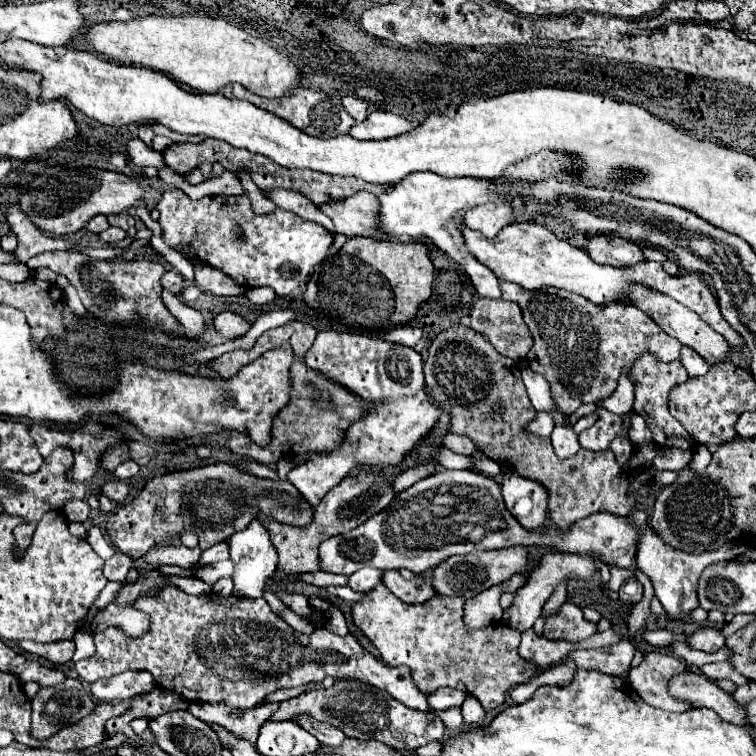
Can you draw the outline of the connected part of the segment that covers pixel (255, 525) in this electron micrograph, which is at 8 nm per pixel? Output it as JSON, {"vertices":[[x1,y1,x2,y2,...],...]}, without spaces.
{"vertices":[[254,518,250,526,242,532,234,532,228,540,230,546,230,560,234,562,234,594,242,598,262,598,266,590,266,582,270,576,274,576,278,566,278,554,274,552,274,546,270,544,270,538,266,536,266,530,262,528,260,520]]}

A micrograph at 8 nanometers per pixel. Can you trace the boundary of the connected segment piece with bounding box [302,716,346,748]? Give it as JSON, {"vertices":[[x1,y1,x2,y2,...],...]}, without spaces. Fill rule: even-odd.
{"vertices":[[302,716,302,728,308,730,312,736,316,736,328,748,338,748,346,740,346,734,342,730,330,724,322,724,318,720,306,720,304,716]]}

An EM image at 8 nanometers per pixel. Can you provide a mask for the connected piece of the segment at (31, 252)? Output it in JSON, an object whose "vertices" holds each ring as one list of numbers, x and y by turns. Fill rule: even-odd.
{"vertices":[[12,204,6,210,6,220,18,236,18,246,12,252,18,262,28,262,32,256,42,254,42,252,52,252,52,250,70,250,72,242,66,238,54,238,54,236,44,236,42,230,38,230,26,214,22,214,18,204]]}

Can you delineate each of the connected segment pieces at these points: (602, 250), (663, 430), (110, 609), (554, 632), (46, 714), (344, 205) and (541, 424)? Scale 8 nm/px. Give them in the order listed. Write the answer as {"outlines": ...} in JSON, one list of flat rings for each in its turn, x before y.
{"outlines":[[[600,232,596,236,590,236,584,244,584,250,596,264,608,264,608,266,630,266,638,260,644,260,640,246,626,238,614,236,614,232]],[[646,354,646,356,638,358,638,362,634,362,634,378,636,378,634,412,640,414,646,420,646,426,648,426,648,430,654,436,654,444,658,444,660,448,694,450,696,448,694,438,686,430,682,430,682,426,666,410,666,396,668,396,670,388,674,384,680,384,680,382,684,382,688,378,686,368,682,368,682,362,680,360,674,360,670,364,658,364,658,360,654,360,654,356]],[[108,604,104,610,100,610,96,614,92,628,96,632,96,630,108,628,108,626,122,628,130,636,140,636,148,628,148,616,144,612,138,612,136,608,132,608,132,604,126,604,126,606]],[[564,602,554,616,550,616,544,624,544,636,550,640,568,640,568,642,578,642,596,632,596,624,590,624,584,620,582,610,576,604]],[[66,678,58,686,46,686,32,698,32,732,36,740,44,740,58,728,78,722,94,710,88,688,74,678]],[[356,192,344,200,332,200,320,208,332,222,338,234,348,238,352,236,370,236,376,240,390,240,390,234,380,232,378,214,380,200,370,192]],[[536,412,536,418,530,424,526,424,526,432,542,437,550,437,552,430,554,430,554,420,548,416,548,412]]]}

